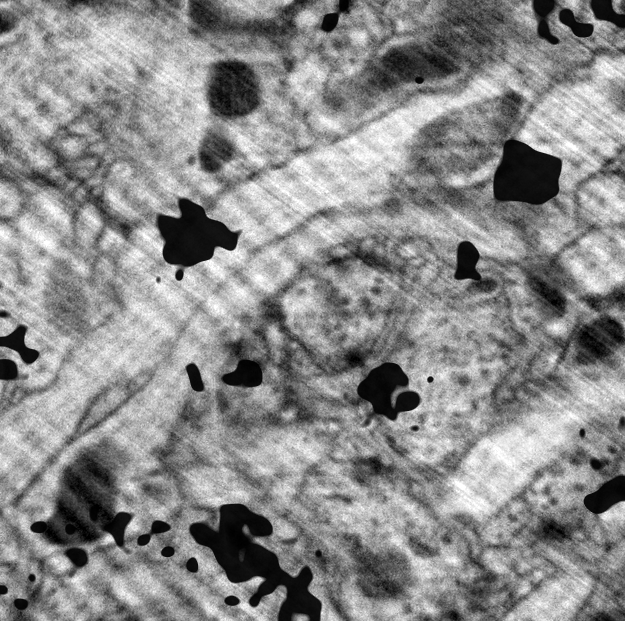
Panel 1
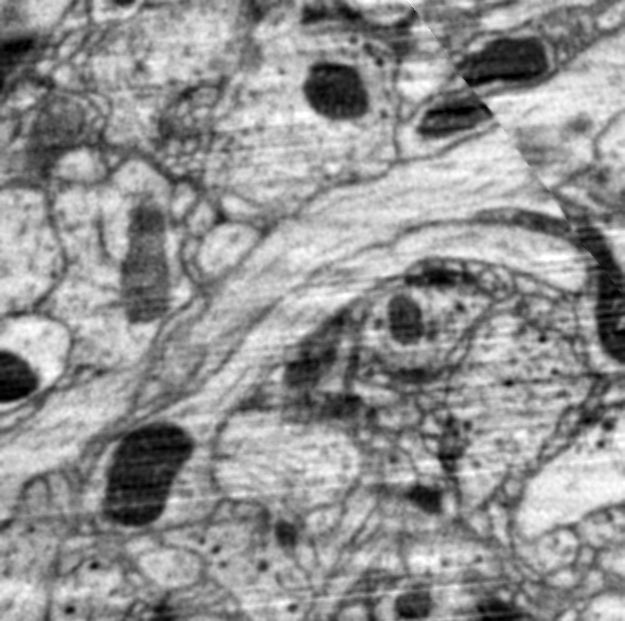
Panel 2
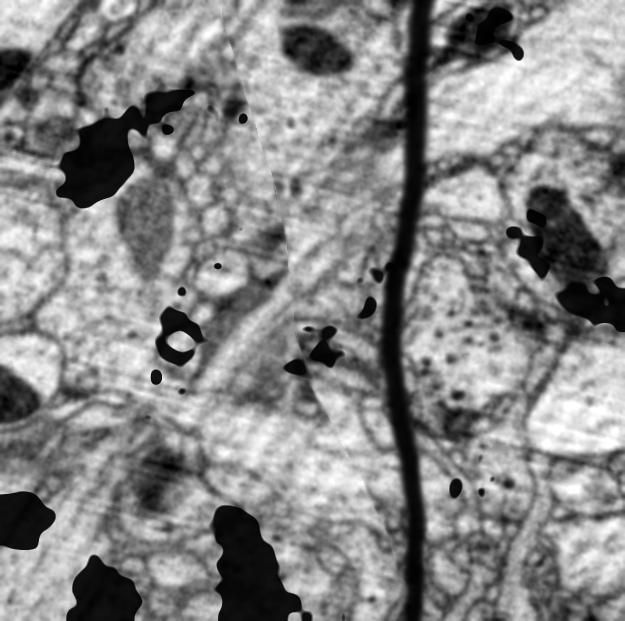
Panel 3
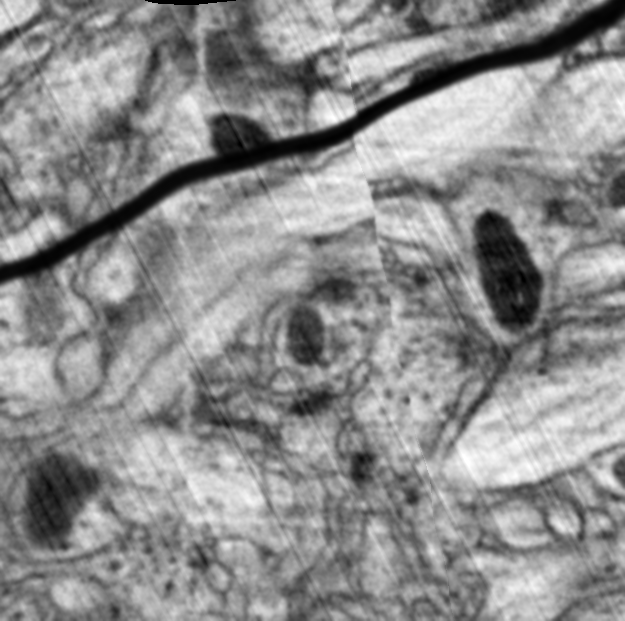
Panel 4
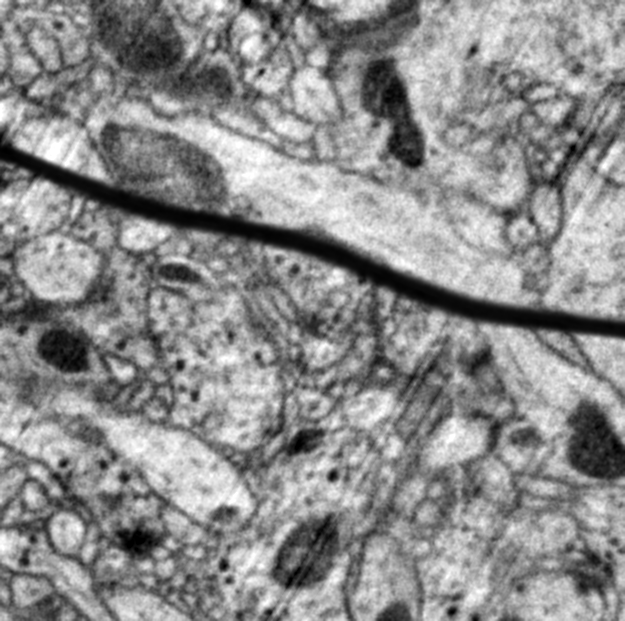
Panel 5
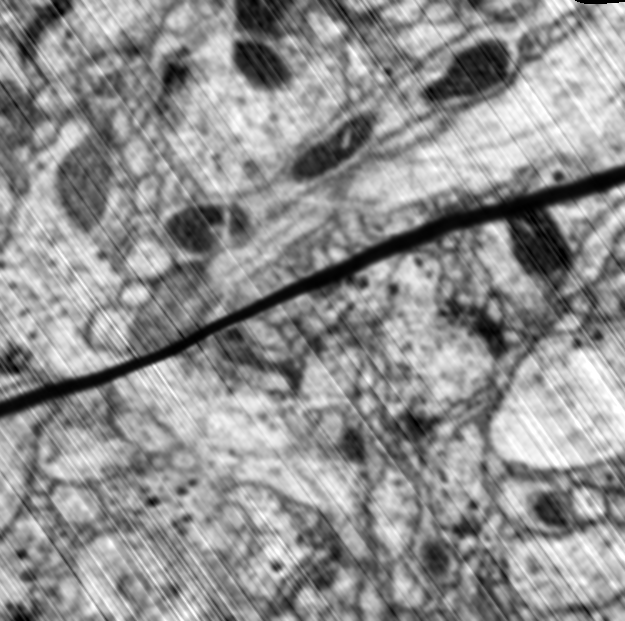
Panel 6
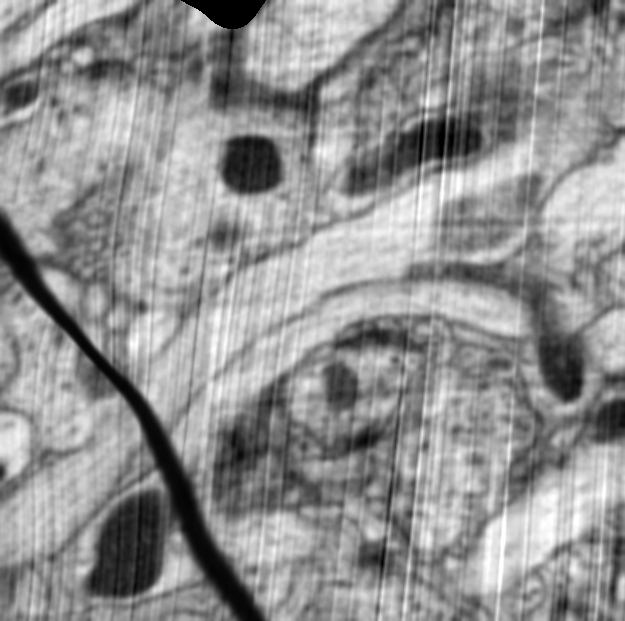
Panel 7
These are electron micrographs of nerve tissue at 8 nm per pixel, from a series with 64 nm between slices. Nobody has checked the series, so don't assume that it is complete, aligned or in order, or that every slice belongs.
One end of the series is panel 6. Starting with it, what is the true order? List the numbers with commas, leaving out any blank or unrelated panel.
6, 3, 4, 2, 7, 1, 5

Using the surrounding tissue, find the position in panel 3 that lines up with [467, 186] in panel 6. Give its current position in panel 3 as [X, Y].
[468, 144]

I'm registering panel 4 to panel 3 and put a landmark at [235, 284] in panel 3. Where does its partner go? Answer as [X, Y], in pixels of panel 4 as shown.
[122, 295]

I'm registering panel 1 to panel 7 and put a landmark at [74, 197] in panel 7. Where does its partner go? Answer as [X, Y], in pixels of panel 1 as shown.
[70, 113]

